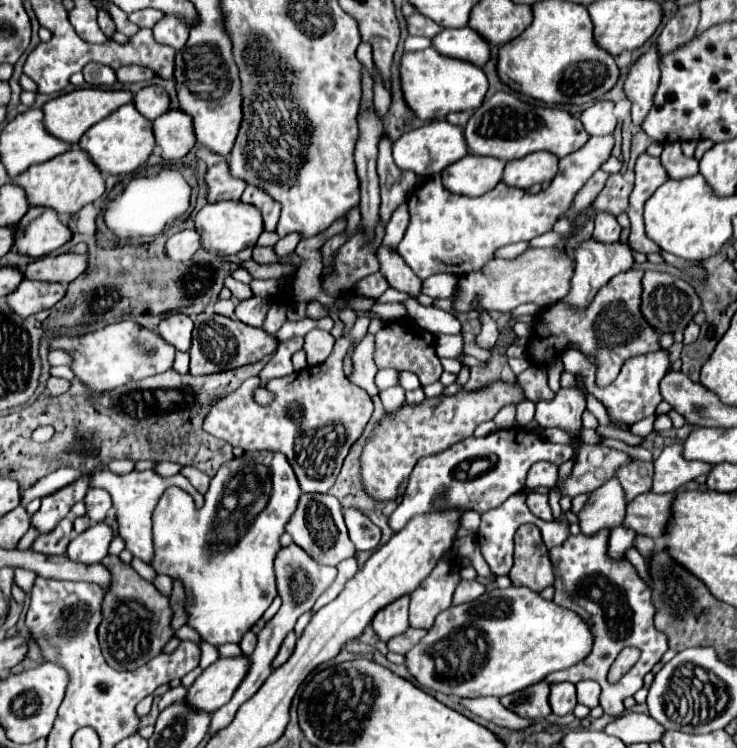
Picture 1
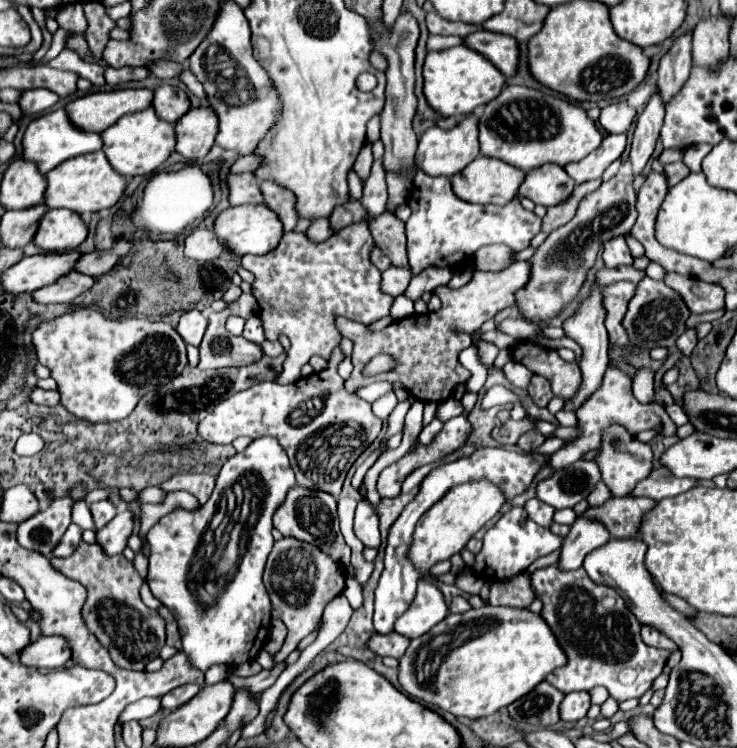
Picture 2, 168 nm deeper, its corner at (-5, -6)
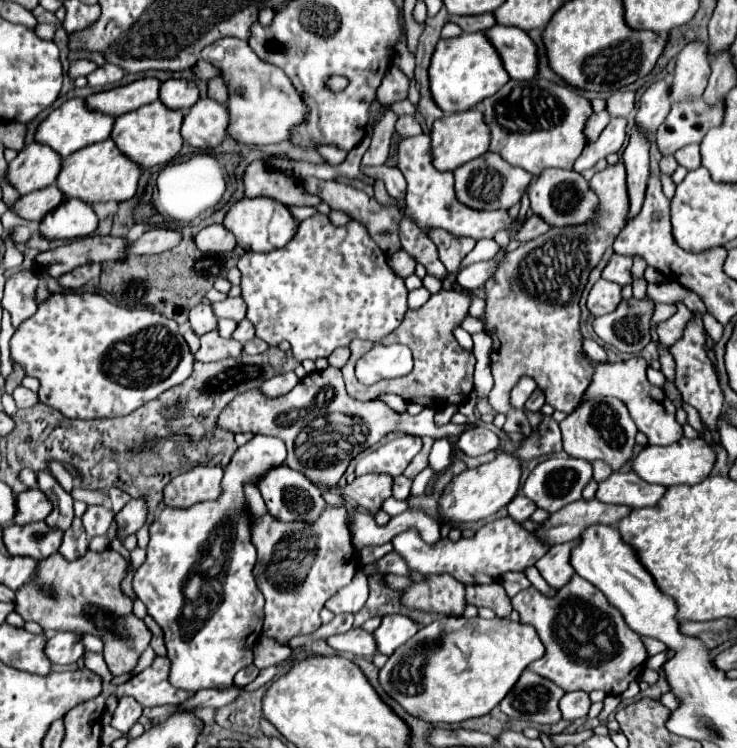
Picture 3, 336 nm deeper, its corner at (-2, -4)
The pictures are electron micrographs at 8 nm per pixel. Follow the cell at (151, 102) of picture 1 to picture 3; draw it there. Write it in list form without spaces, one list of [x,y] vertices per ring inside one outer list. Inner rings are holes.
[[[171,78],[161,84],[159,100],[173,110],[187,112],[199,98],[199,90],[193,82],[183,80],[183,78]]]

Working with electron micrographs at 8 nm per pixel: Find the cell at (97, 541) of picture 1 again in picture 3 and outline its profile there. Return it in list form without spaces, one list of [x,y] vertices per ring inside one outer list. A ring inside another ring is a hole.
[[[131,500],[121,512],[115,514],[115,524],[117,524],[117,534],[121,540],[127,536],[135,534],[147,518],[147,506],[143,500]]]

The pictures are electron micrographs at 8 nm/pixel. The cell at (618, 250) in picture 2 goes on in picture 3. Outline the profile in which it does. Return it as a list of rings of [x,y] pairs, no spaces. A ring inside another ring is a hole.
[[[615,252],[609,260],[609,264],[603,270],[603,278],[611,280],[611,282],[617,282],[621,286],[631,284],[631,264],[633,264],[633,260],[629,256],[623,256],[623,254]]]

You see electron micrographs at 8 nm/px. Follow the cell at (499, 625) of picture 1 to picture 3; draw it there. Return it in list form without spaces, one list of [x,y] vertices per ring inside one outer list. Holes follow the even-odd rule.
[[[441,616],[433,624],[423,626],[411,640],[399,646],[379,672],[381,686],[395,698],[409,714],[427,722],[463,722],[467,718],[489,714],[517,684],[523,670],[545,656],[545,646],[535,634],[535,628],[509,618],[485,620],[481,616]]]

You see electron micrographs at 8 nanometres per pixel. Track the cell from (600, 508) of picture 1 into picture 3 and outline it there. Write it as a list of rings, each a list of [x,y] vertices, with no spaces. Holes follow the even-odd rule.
[[[579,538],[551,546],[551,550],[535,564],[551,588],[557,590],[559,586],[563,586],[571,580],[571,576],[573,576],[571,550],[573,550],[573,546],[577,546],[577,542],[579,542]]]

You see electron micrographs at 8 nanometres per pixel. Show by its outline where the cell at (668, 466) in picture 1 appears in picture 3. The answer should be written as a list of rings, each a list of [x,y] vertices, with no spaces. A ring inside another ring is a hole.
[[[623,470],[611,474],[611,478],[601,482],[595,498],[607,504],[625,504],[631,508],[643,508],[643,506],[655,506],[665,492],[667,492],[665,486],[649,484],[643,478],[639,478],[633,470]]]

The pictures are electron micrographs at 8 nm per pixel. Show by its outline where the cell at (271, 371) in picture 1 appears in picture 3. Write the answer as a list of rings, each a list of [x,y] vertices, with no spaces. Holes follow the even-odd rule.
[[[313,214],[311,218],[299,222],[297,226],[297,232],[295,232],[295,238],[289,240],[289,244],[285,244],[283,248],[279,250],[273,250],[273,252],[267,252],[267,254],[255,254],[255,252],[247,252],[239,258],[237,262],[237,268],[241,270],[241,296],[247,304],[247,318],[253,322],[255,326],[255,334],[265,340],[269,346],[279,346],[283,340],[287,340],[291,344],[291,352],[293,352],[293,358],[297,362],[303,362],[305,358],[311,358],[311,360],[317,360],[317,358],[327,358],[335,348],[339,346],[349,346],[349,342],[353,338],[361,338],[361,340],[371,340],[375,344],[379,344],[379,340],[383,336],[387,336],[389,332],[393,332],[405,312],[407,312],[407,288],[403,284],[403,280],[399,276],[393,274],[393,270],[389,268],[387,264],[387,258],[383,254],[383,250],[379,250],[379,246],[369,238],[365,226],[361,222],[355,222],[355,220],[349,220],[345,226],[333,226],[329,222],[329,218],[325,214]]]

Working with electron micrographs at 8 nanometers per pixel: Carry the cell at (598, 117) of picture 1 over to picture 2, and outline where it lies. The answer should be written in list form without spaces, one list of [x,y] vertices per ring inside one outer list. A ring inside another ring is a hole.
[[[620,100],[616,104],[610,104],[610,106],[602,108],[600,124],[608,130],[608,134],[616,134],[616,132],[620,134],[620,132],[628,130],[634,116],[636,116],[636,108],[628,106],[624,100]]]

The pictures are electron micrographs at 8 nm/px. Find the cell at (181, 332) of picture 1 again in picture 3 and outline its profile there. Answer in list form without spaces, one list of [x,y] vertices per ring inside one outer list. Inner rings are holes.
[[[197,304],[189,312],[189,324],[197,336],[203,336],[205,332],[211,332],[213,328],[217,328],[217,320],[215,320],[211,306],[209,304]]]

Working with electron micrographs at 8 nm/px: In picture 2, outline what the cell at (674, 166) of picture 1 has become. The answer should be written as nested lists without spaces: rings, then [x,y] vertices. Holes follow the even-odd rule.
[[[684,162],[668,164],[668,166],[664,166],[664,170],[666,170],[666,176],[668,176],[668,184],[670,184],[670,186],[678,184],[682,178],[686,178],[686,176],[690,174],[690,170],[686,168],[686,164],[684,164]]]

